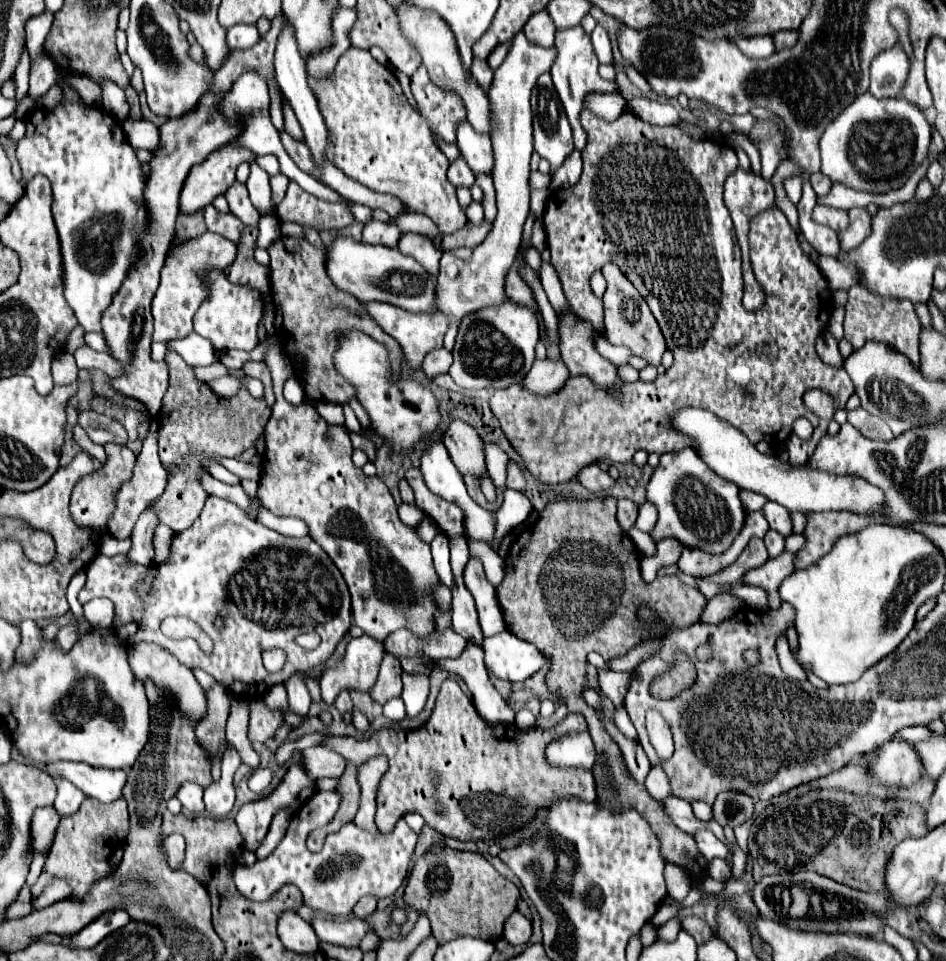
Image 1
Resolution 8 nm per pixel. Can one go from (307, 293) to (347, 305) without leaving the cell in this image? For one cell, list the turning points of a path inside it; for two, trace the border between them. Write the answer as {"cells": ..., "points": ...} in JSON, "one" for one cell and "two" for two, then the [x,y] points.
{"cells":"one","points":[[333,304]]}

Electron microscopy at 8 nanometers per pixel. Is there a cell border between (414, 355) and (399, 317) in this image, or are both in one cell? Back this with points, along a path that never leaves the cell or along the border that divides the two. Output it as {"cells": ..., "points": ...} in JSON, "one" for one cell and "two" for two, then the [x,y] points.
{"cells":"one","points":[[402,336]]}

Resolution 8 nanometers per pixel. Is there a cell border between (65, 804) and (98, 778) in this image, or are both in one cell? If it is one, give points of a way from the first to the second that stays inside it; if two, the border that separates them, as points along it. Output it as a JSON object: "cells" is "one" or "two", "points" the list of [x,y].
{"cells":"two","points":[[55,778],[69,781],[84,793],[85,798]]}

